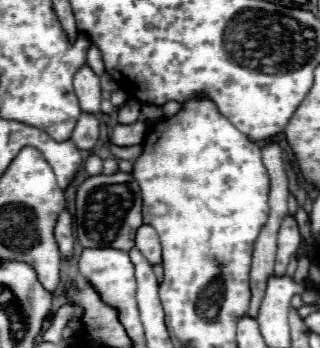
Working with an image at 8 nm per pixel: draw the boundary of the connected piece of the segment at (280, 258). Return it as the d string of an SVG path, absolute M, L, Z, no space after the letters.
M286 215L278 231L278 255L276 255L276 269L274 269L276 275L286 273L286 265L290 257L298 251L300 243L302 243L302 237L298 231L298 223L292 215Z

